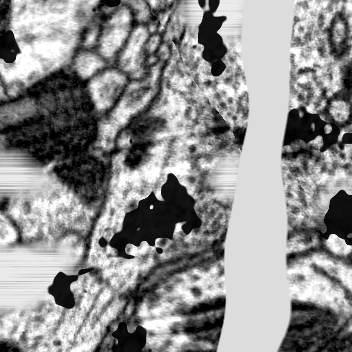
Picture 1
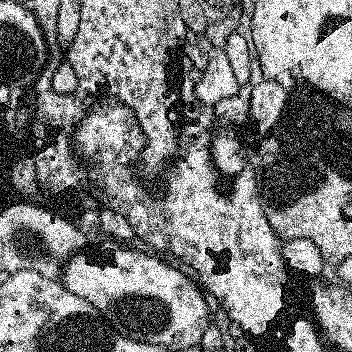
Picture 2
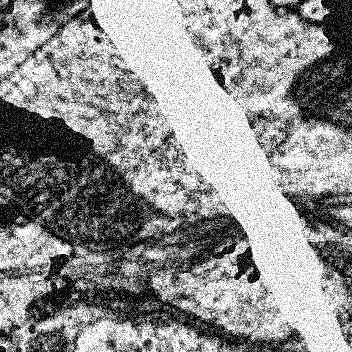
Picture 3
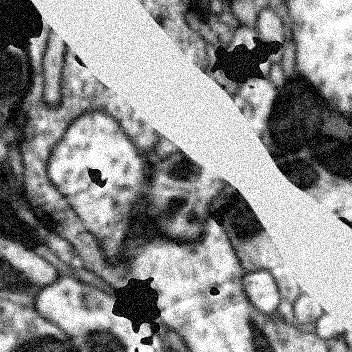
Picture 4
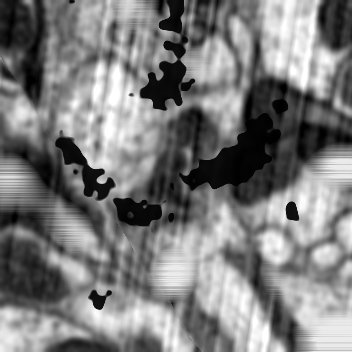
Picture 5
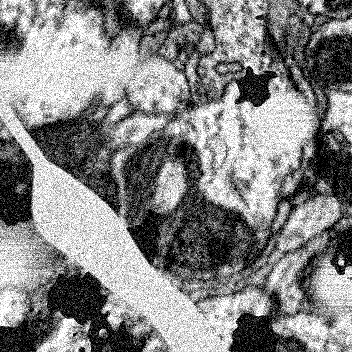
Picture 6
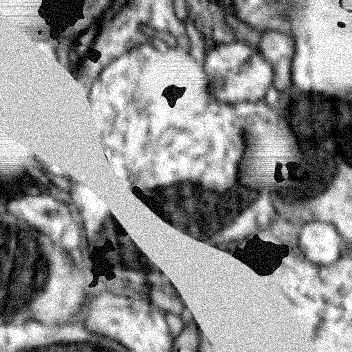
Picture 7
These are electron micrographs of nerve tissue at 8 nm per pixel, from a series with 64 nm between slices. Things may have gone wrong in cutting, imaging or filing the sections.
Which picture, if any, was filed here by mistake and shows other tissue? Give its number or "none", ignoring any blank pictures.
3

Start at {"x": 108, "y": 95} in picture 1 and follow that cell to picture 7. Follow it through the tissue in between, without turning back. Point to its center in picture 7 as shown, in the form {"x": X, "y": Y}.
{"x": 178, "y": 181}

